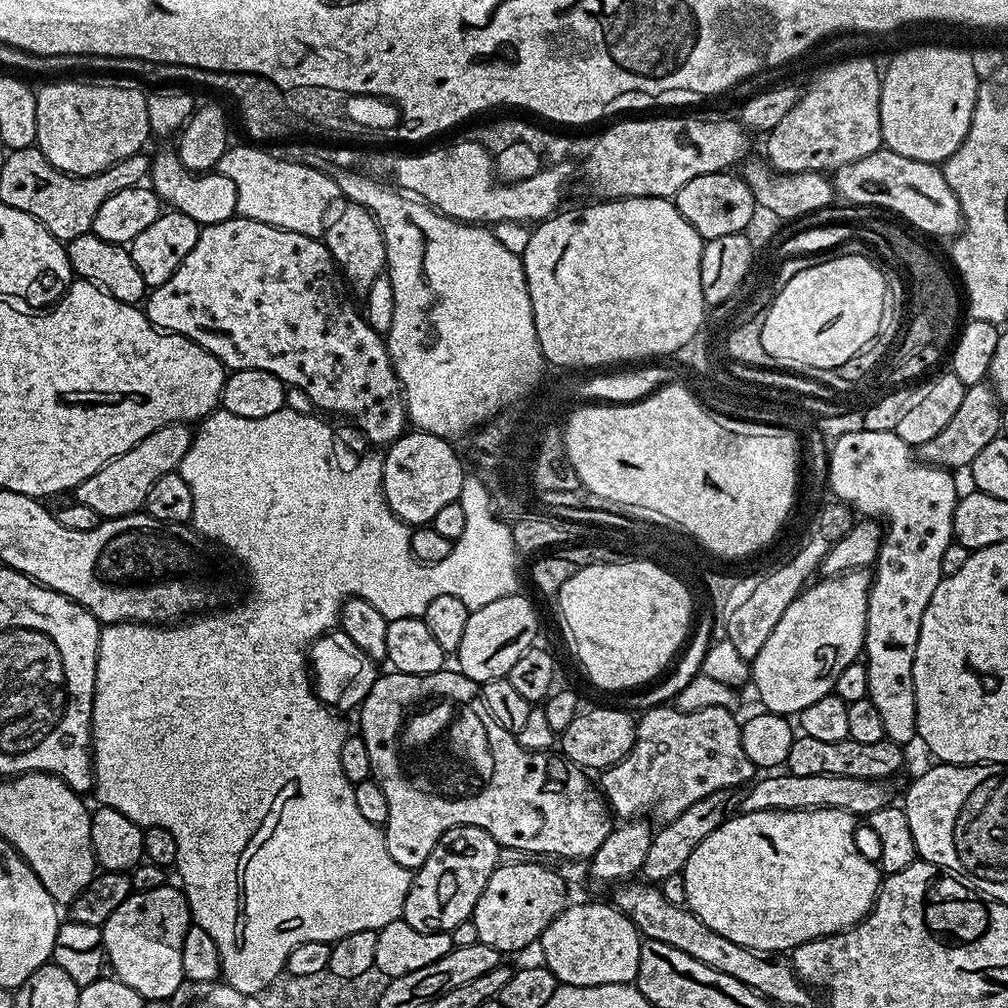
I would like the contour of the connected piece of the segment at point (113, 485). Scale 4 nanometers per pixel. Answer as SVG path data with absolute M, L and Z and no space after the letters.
M187 423L162 426L154 434L142 438L126 454L103 464L86 482L74 489L75 503L90 506L101 518L114 516L131 516L139 513L146 502L146 494L150 494L150 486L162 478L162 474L177 471L186 458L186 450L190 450L193 429Z

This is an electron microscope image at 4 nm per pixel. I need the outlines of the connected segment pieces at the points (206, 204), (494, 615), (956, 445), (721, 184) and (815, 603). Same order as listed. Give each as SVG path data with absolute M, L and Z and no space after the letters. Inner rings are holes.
M172 150L153 155L151 162L150 187L171 211L186 214L200 226L226 222L237 215L238 190L234 190L234 182L230 182L230 178L219 174L190 174Z
M520 595L498 598L498 602L490 602L490 606L469 611L466 630L458 649L458 671L477 686L483 686L491 680L505 679L510 666L514 666L514 662L518 662L518 658L522 658L522 654L526 654L526 650L537 643L536 631L540 624L536 621L536 608Z
M985 382L967 385L962 394L962 403L954 413L954 418L950 418L945 428L939 434L934 434L930 442L922 442L918 445L920 459L926 464L934 465L935 468L967 469L974 462L974 458L978 458L978 453L1001 435L1000 411L1002 411L1001 402L991 384Z
M732 170L702 174L702 178L694 178L691 182L686 182L686 186L678 190L674 203L682 218L686 218L690 226L694 226L694 230L703 241L723 235L743 233L757 206L754 194L750 186L746 186L743 175Z
M867 571L844 572L840 576L819 579L805 587L790 606L786 606L786 614L782 614L778 626L766 638L762 650L750 661L751 687L756 687L765 709L776 712L779 716L795 717L806 706L818 702L818 698L833 695L833 688L838 682L842 670L858 660L864 651L864 635L866 634L866 610L868 609L868 592L872 589L872 576Z

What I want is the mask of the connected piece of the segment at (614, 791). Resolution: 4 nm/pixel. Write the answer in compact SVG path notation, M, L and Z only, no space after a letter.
M675 706L650 709L644 717L636 720L634 746L626 758L599 773L598 787L609 809L617 817L620 815L619 819L624 822L652 815L657 825L663 826L674 822L678 814L690 810L694 802L710 798L710 794L727 793L728 788L736 788L739 784L751 785L758 769L750 762L750 758L746 758L746 749L742 746L742 724L736 719L737 713L718 706L693 712L684 712Z

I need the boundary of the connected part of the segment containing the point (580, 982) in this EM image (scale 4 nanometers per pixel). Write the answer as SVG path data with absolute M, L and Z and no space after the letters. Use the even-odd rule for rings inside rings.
M569 903L540 936L538 949L544 955L542 963L561 985L585 988L635 981L642 943L640 931L626 913L608 904Z

